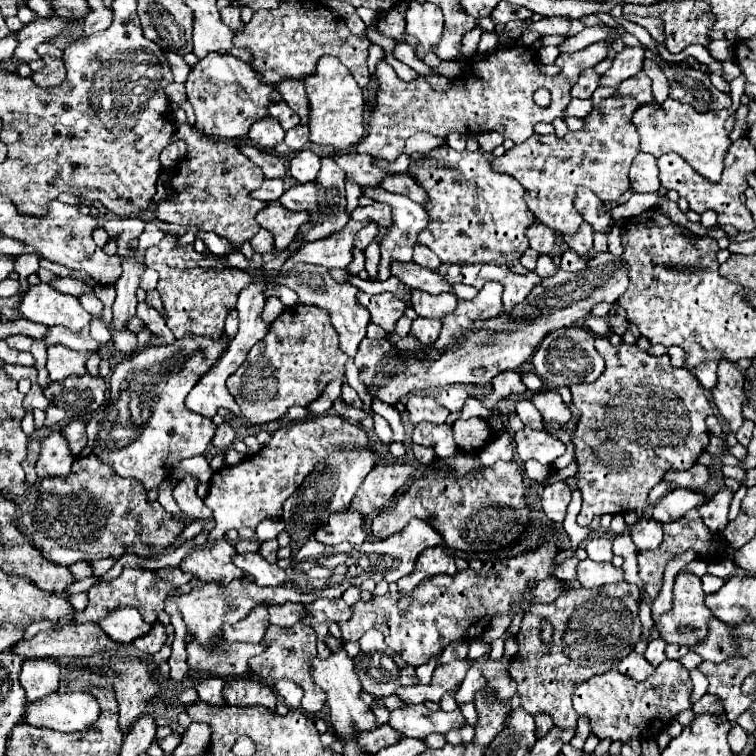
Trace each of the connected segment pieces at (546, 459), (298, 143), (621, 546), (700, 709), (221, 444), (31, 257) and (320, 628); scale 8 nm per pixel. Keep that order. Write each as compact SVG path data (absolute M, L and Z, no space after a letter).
M529 427L515 433L515 445L521 461L535 459L545 465L551 465L559 455L565 453L565 445L559 439L551 437L545 431L533 431Z
M297 125L297 127L293 127L285 133L283 143L279 143L275 147L275 151L281 153L281 155L291 155L295 151L301 151L307 141L309 141L309 127L307 125Z
M615 535L615 537L611 537L611 543L613 543L613 553L621 555L625 559L625 563L623 563L625 581L642 587L643 583L637 575L637 547L631 543L631 537L629 535Z
M706 693L700 701L693 704L692 710L695 714L711 713L711 715L721 715L724 708L721 704L717 703L718 697Z
M223 423L223 425L217 427L217 435L215 435L215 439L213 439L213 445L215 445L217 449L229 449L231 443L233 443L233 439L235 439L233 427L231 427L229 423Z
M29 253L29 255L19 255L15 257L15 271L19 273L19 281L21 281L21 291L25 291L27 285L27 277L31 273L37 273L39 269L39 255L37 253Z
M317 599L305 607L309 611L309 617L303 623L317 631L318 656L322 659L327 658L328 652L323 652L323 650L328 650L323 641L327 627L331 623L347 621L351 617L351 607L343 599Z

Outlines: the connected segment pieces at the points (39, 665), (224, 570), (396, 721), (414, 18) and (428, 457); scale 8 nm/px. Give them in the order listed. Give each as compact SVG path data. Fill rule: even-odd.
M27 659L21 669L21 687L27 693L27 701L35 703L59 687L59 667L55 659Z
M219 539L211 549L201 549L201 545L193 545L187 557L183 557L179 569L195 575L201 583L217 583L227 585L233 579L239 579L243 571L233 563L237 549Z
M407 705L403 709L391 711L389 725L405 737L425 739L429 733L445 735L451 729L461 729L465 725L465 719L459 707L451 713L445 711L429 713L425 705Z
M411 1L407 13L407 33L417 37L419 45L415 47L415 55L421 59L425 53L433 53L433 47L441 41L443 33L443 15L441 9L433 3L417 3Z
M412 444L412 450L417 455L417 460L423 465L429 465L434 460L434 451L430 447L425 447L419 444Z

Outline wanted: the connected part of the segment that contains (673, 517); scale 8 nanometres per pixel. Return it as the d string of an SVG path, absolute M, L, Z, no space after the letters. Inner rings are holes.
M673 489L665 497L659 499L659 503L653 507L651 517L657 523L673 523L681 517L685 517L687 511L693 507L699 507L705 501L705 495L701 491L691 491L691 489Z

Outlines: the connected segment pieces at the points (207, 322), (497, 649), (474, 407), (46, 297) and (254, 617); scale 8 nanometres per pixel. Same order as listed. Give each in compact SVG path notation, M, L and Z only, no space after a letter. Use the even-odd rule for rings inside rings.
M165 235L165 239L149 247L145 253L145 265L157 269L157 291L163 301L163 317L177 339L189 335L209 335L219 339L225 327L225 313L235 305L243 287L253 283L253 277L241 269L227 267L223 255L197 253L193 245L179 245L179 235Z
M506 631L500 638L494 640L491 643L491 652L490 652L490 659L496 661L501 659L504 655L504 644L505 641L509 638L509 634Z
M469 397L469 399L465 401L465 405L463 405L461 411L449 415L447 423L453 425L457 419L469 419L469 417L483 417L483 419L489 419L491 415L501 415L501 411L499 411L497 407L487 409L487 407L485 407L477 397Z
M49 283L31 285L19 309L29 321L43 323L49 327L65 325L75 333L91 323L91 315L81 307L77 297L59 293Z
M261 603L255 609L249 611L245 619L241 619L235 625L223 627L223 639L233 641L247 641L247 643L259 643L265 637L265 631L269 627L269 605Z

